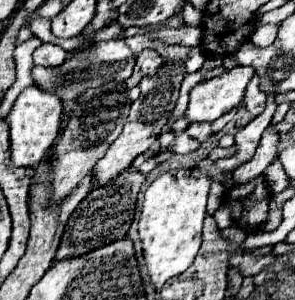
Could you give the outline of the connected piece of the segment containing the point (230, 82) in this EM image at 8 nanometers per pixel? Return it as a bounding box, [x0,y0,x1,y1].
[185,66,253,122]

